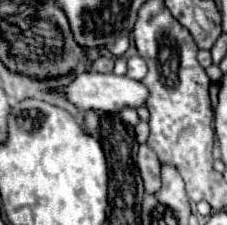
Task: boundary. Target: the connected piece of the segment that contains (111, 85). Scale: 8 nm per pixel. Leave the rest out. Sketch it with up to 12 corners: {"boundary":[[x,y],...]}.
{"boundary":[[79,72],[65,88],[83,110],[121,112],[147,102],[147,86]]}

